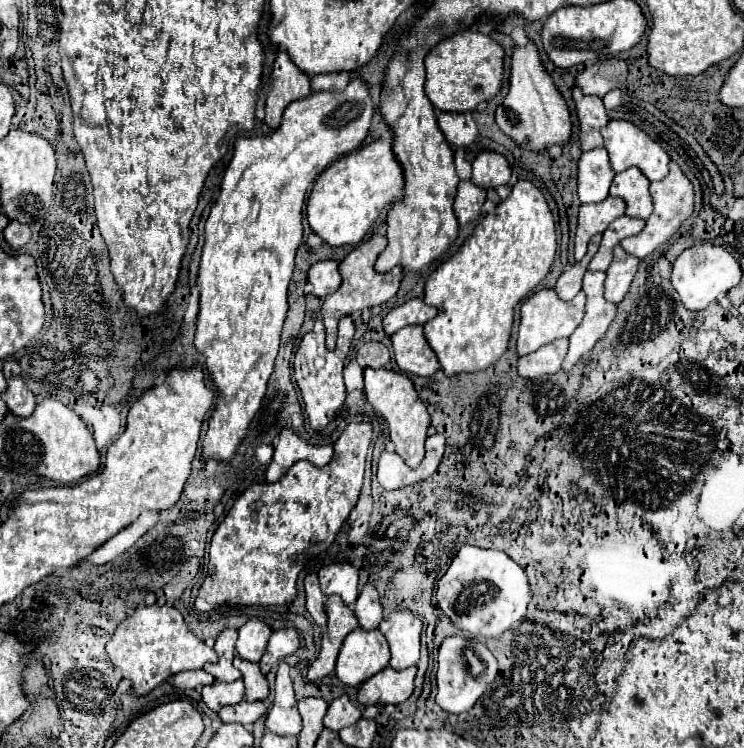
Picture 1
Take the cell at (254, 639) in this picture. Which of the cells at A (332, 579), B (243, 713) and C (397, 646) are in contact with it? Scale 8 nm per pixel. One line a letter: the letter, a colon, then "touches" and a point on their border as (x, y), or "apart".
A: apart
B: apart
C: apart

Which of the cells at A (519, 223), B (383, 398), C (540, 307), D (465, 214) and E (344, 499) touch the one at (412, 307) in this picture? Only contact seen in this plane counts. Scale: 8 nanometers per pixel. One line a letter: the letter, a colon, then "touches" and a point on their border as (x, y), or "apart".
A: touches (434, 308)
B: apart
C: apart
D: apart
E: apart

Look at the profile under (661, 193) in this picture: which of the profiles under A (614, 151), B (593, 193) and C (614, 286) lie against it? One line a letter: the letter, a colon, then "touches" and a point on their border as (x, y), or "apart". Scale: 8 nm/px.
A: touches (665, 174)
B: apart
C: touches (628, 253)

